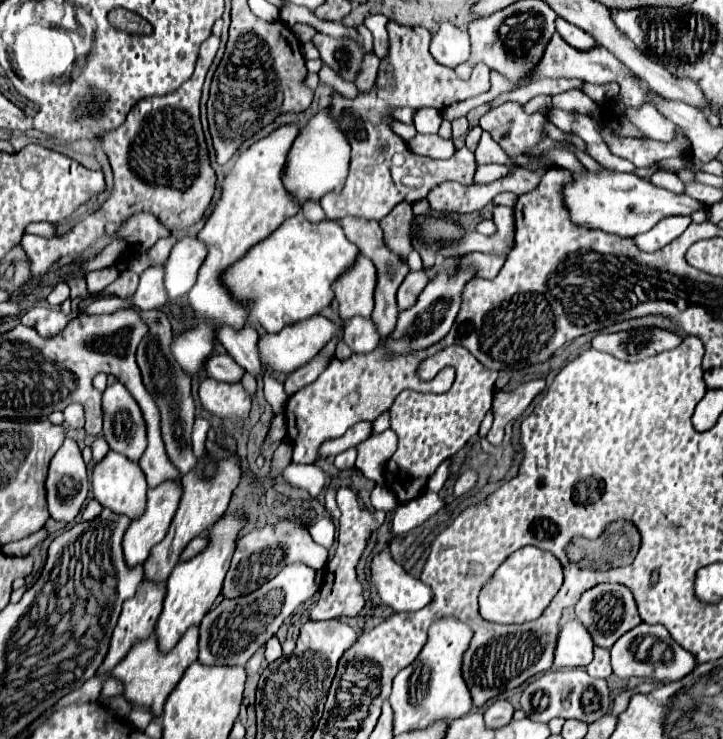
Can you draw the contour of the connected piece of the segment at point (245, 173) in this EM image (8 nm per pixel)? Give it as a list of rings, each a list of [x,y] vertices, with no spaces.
[[[285,124],[275,132],[271,132],[269,136],[251,144],[245,152],[241,152],[235,166],[221,182],[219,202],[215,204],[211,216],[197,234],[197,238],[207,244],[209,254],[199,270],[195,286],[189,292],[189,312],[195,328],[173,338],[173,356],[179,360],[179,364],[189,376],[197,376],[203,372],[203,360],[211,356],[217,326],[227,324],[239,330],[247,320],[245,308],[235,304],[235,300],[231,302],[229,292],[223,288],[221,272],[229,264],[237,262],[243,254],[247,254],[257,242],[275,232],[289,216],[295,216],[301,210],[295,198],[285,190],[281,182],[287,152],[297,134],[299,134],[297,124]]]

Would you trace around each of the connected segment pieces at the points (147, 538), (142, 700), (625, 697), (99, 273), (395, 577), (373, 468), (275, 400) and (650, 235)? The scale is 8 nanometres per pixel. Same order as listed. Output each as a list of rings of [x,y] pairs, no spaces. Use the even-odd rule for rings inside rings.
[[[163,482],[159,488],[153,488],[147,492],[145,516],[141,516],[141,520],[131,524],[123,536],[123,556],[125,556],[125,564],[129,568],[143,566],[147,562],[147,558],[151,556],[151,548],[163,540],[163,536],[167,534],[167,528],[173,520],[175,508],[179,506],[179,496],[181,496],[181,482]]]
[[[199,626],[189,628],[183,634],[183,638],[179,640],[179,644],[173,650],[169,650],[169,652],[161,652],[159,650],[159,642],[157,642],[157,636],[153,632],[149,638],[137,640],[133,644],[133,648],[123,658],[123,662],[113,668],[111,676],[123,680],[125,698],[133,706],[147,706],[147,708],[151,708],[155,712],[155,716],[159,716],[163,712],[163,704],[165,704],[167,696],[171,694],[171,690],[177,686],[177,682],[185,674],[185,668],[191,662],[197,660],[197,654],[199,654]]]
[[[623,690],[617,698],[615,698],[615,702],[613,702],[613,714],[615,716],[619,716],[625,708],[627,708],[627,704],[629,704],[629,698],[633,696],[633,692],[631,690]]]
[[[114,266],[91,271],[85,275],[87,287],[91,287],[91,293],[103,291],[116,280],[119,274],[120,272]]]
[[[381,552],[373,566],[373,584],[379,590],[379,596],[395,612],[415,612],[427,606],[433,600],[433,592],[421,580],[411,578],[389,554]]]
[[[391,429],[372,435],[366,442],[356,446],[355,466],[360,468],[365,478],[379,484],[384,463],[395,453],[398,437]]]
[[[265,372],[262,380],[264,397],[273,412],[275,414],[284,413],[288,396],[285,394],[283,384],[268,372]]]
[[[669,216],[667,220],[659,222],[655,228],[645,232],[643,236],[635,236],[635,242],[645,252],[655,252],[667,244],[671,244],[675,238],[679,238],[685,228],[691,224],[689,216]]]

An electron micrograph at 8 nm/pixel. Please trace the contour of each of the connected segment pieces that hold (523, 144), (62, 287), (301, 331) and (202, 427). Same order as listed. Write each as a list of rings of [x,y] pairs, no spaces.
[[[507,102],[503,106],[491,108],[481,118],[479,126],[481,130],[489,132],[509,156],[517,156],[517,152],[525,152],[545,138],[541,132],[543,122],[545,116],[527,114],[521,104]]]
[[[64,282],[58,283],[47,297],[47,301],[54,306],[62,304],[70,297],[70,288]]]
[[[311,316],[303,322],[297,322],[289,328],[283,328],[283,332],[279,334],[265,334],[261,340],[259,340],[259,354],[261,354],[261,360],[271,366],[273,370],[279,370],[279,372],[293,372],[297,368],[301,368],[303,364],[307,364],[331,338],[335,338],[341,328],[345,326],[345,322],[339,326],[335,324],[333,320],[329,318],[323,318],[323,316]]]
[[[195,418],[193,424],[193,452],[197,458],[203,458],[205,452],[205,438],[207,438],[207,430],[209,430],[209,422],[203,418]]]

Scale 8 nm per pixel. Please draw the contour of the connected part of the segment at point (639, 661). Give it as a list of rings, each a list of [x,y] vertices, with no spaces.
[[[639,624],[631,632],[623,634],[609,652],[611,652],[613,674],[619,678],[639,676],[639,678],[653,678],[659,684],[669,684],[669,682],[685,678],[697,666],[695,656],[687,652],[685,648],[681,648],[671,638],[667,628],[663,628],[661,624]]]

